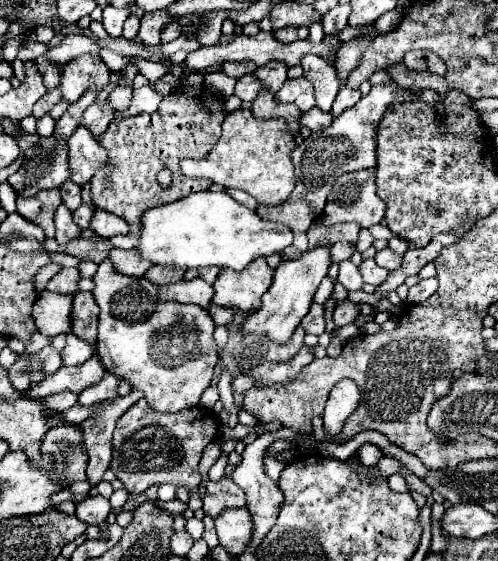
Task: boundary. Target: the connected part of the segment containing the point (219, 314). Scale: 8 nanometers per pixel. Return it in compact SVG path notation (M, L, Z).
M212 304L208 308L208 312L210 312L212 320L216 324L222 324L222 326L228 326L232 322L232 318L234 318L234 310L232 308L222 308L222 306L216 306L216 304Z

